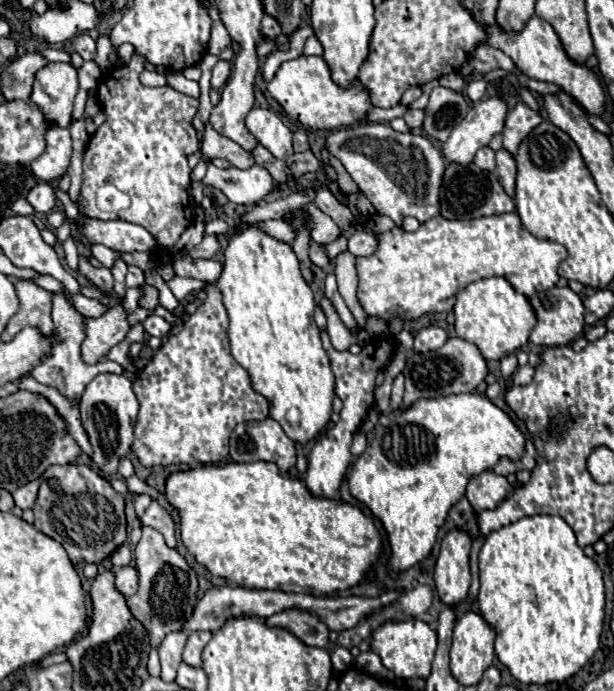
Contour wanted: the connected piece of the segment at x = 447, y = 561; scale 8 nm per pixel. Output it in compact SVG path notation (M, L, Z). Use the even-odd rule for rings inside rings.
M461 530L449 532L441 542L441 554L435 564L433 580L439 600L445 606L455 606L463 602L469 594L469 550L471 538Z

